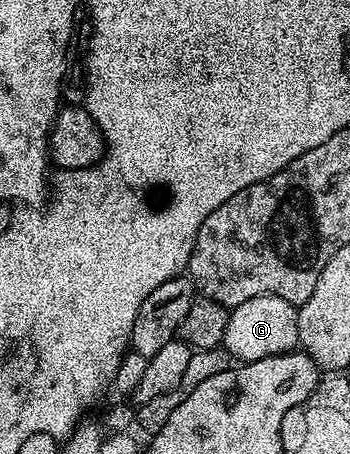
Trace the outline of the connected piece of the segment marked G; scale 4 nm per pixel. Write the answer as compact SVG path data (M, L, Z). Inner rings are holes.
M257 296L229 309L228 330L224 330L221 347L235 361L251 364L260 358L272 358L299 347L298 308L279 296Z

